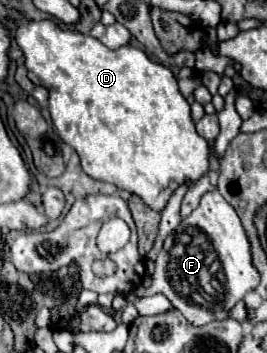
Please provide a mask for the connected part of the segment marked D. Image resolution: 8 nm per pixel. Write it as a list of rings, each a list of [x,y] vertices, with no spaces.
[[[48,19],[20,23],[16,43],[24,51],[32,83],[44,85],[50,93],[48,107],[60,137],[80,155],[82,167],[92,179],[126,189],[138,195],[150,209],[162,211],[180,185],[186,181],[194,183],[208,173],[210,143],[196,133],[190,105],[178,91],[172,69],[152,61],[142,49],[128,45],[112,51],[92,35],[60,29]]]

